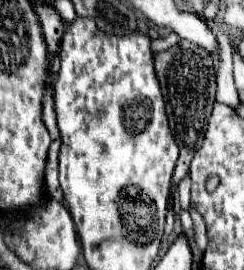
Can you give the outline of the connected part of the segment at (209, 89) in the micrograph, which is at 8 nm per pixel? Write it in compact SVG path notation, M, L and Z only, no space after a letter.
M179 40L173 48L155 54L155 74L159 78L163 98L167 104L165 108L167 108L169 126L179 146L179 158L171 178L171 194L169 194L169 206L171 206L173 190L177 182L187 176L189 162L199 150L199 144L203 144L203 132L207 130L207 120L215 104L215 68L213 68L213 60L207 60L207 50L203 50L193 42Z

